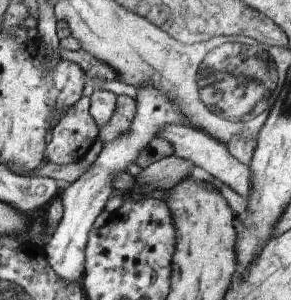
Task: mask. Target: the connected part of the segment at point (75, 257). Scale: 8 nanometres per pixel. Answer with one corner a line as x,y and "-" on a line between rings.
152,83
138,87
138,95
135,99
136,110
132,125
124,135
118,139
112,139
101,147
98,159
88,167
88,171
70,183
60,191
60,201
63,207
63,217
52,237
43,246
40,252
46,257
47,263
64,283
78,283
84,275
86,263
86,247
90,231
93,229
96,218
105,211
108,199
115,194
114,179
116,175
127,171
130,165
136,163
140,151
148,146
148,143
158,135
158,131
167,125
190,125
196,128
194,123
188,121
188,117
168,99
164,91
158,87
152,87

